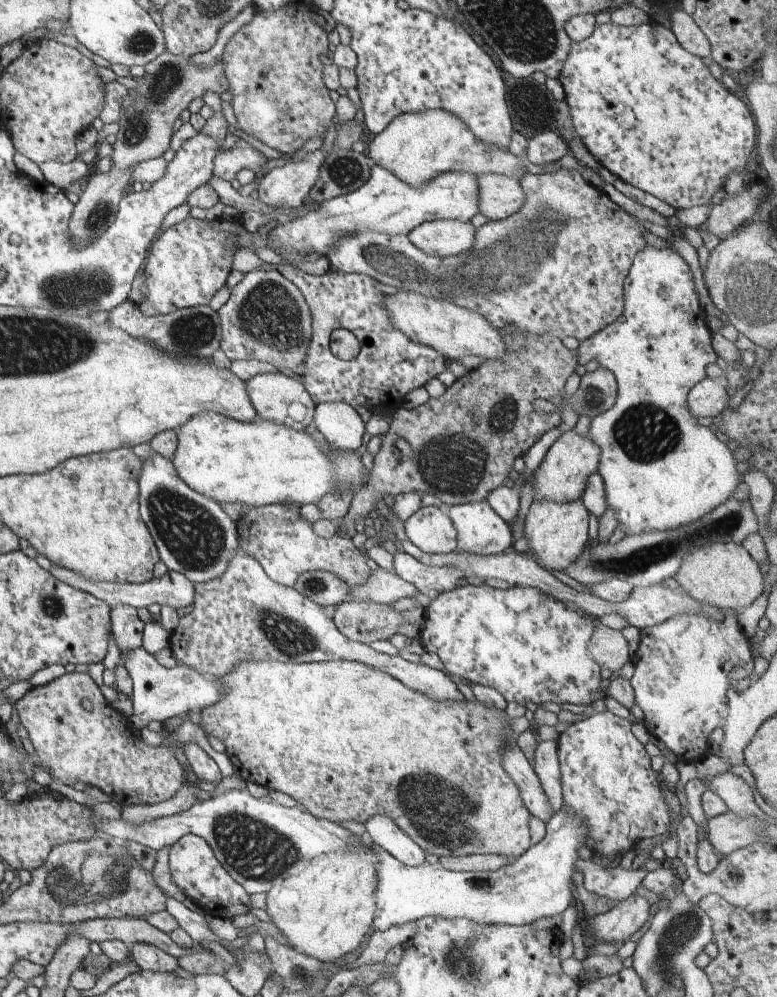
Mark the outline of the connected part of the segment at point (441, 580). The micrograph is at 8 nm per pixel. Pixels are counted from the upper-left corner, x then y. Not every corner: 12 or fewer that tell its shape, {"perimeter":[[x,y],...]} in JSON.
{"perimeter":[[408,553],[393,558],[396,574],[432,601],[468,577],[452,565],[427,567]]}

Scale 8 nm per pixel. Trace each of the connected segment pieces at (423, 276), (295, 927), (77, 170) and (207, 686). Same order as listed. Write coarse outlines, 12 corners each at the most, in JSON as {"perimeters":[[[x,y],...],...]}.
{"perimeters":[[[576,169],[453,257],[357,231],[330,266],[499,331],[586,340],[647,246]],[[367,836],[267,892],[288,946],[334,963],[373,925]],[[80,153],[72,162],[40,162],[46,182],[62,190],[92,170]],[[143,646],[124,651],[133,682],[128,720],[200,712],[223,693],[220,678],[166,668]]]}

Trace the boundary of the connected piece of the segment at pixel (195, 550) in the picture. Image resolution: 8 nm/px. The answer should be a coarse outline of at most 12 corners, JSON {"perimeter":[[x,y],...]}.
{"perimeter":[[151,450],[139,513],[169,570],[221,576],[237,523]]}

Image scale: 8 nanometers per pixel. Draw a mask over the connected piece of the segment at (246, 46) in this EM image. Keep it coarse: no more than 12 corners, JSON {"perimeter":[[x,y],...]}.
{"perimeter":[[306,4],[256,10],[221,58],[238,128],[282,154],[335,102]]}

